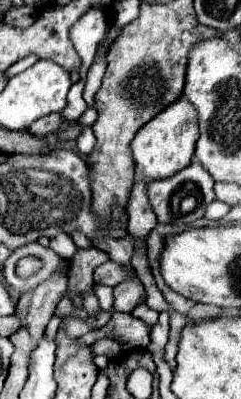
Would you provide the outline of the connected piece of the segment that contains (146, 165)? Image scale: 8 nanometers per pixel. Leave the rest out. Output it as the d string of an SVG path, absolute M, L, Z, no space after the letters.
M181 97L177 103L167 107L163 113L153 117L147 125L143 125L137 131L137 135L131 143L131 155L133 155L135 167L141 169L143 177L147 181L169 179L191 163L195 143L197 143L197 137L199 137L195 117L197 117L197 113L195 113L193 105L189 105L189 99Z

